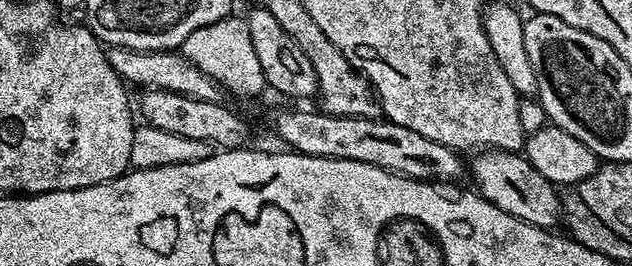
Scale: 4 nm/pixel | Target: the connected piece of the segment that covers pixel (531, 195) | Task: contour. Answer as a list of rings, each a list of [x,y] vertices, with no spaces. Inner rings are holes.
[[[484,149],[471,156],[470,175],[476,178],[479,194],[498,205],[502,213],[510,213],[510,217],[518,217],[535,227],[545,229],[555,228],[562,219],[562,195],[556,191],[557,184],[546,181],[534,165],[524,158],[523,154],[515,151],[498,151],[495,149]]]

